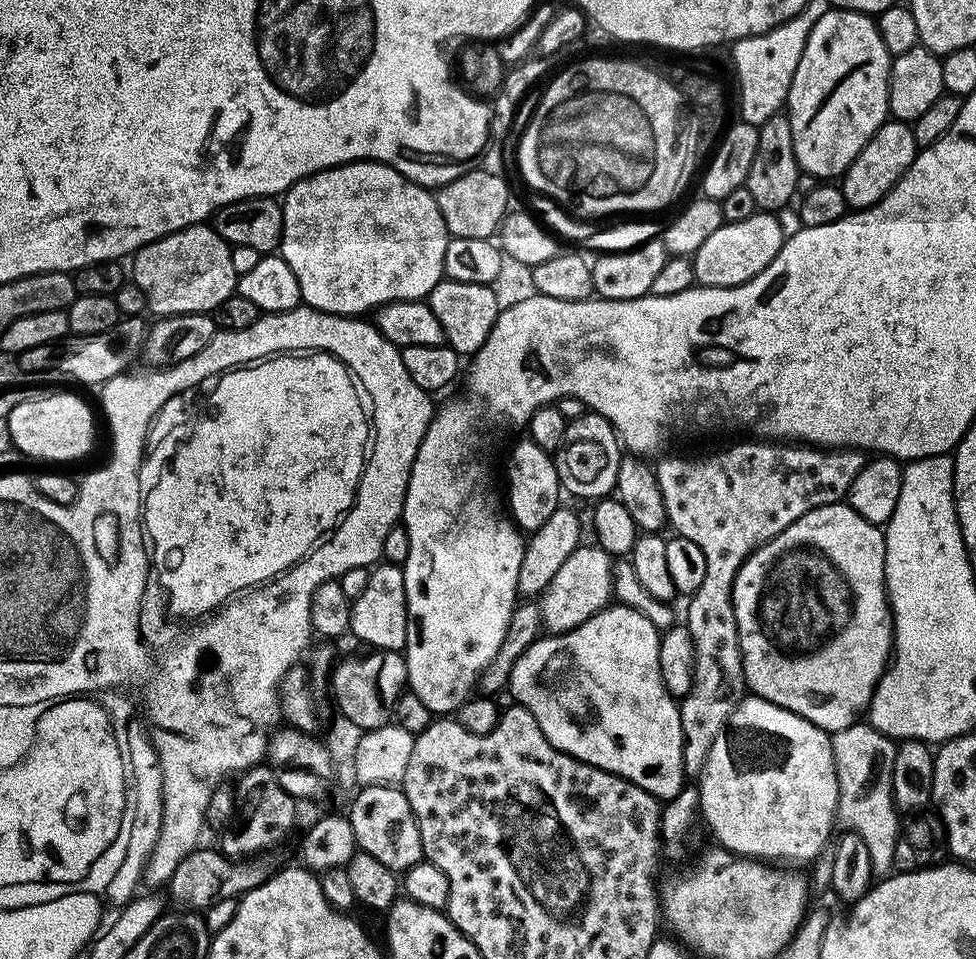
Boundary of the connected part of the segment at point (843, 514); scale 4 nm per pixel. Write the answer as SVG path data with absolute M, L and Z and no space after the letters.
M847 503L831 504L825 508L815 508L808 512L794 526L790 526L777 540L764 544L742 566L734 582L734 610L738 618L740 649L744 655L744 676L748 679L748 690L753 697L782 706L818 726L822 731L835 734L857 723L859 712L867 713L876 696L876 688L889 671L894 656L894 625L892 609L886 584L886 542L884 532L877 525L866 522Z

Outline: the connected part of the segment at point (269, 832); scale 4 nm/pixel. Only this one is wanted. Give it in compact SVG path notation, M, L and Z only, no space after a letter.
M268 766L252 768L239 779L238 806L242 828L228 831L220 845L221 852L233 860L246 860L278 847L290 834L298 814L298 802L281 786L277 773Z

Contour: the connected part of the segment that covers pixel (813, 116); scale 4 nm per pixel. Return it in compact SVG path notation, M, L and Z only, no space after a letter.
M829 10L826 18L814 26L814 34L810 34L810 42L806 42L806 54L802 54L802 62L798 62L798 74L794 74L794 86L790 86L786 105L786 115L794 130L796 157L807 175L809 172L817 176L820 182L832 182L843 177L878 130L889 123L888 91L893 59L877 21L863 12Z

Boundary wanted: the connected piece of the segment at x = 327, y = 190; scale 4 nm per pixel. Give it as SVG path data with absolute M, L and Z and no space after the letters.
M361 162L342 168L327 168L300 180L283 197L282 235L278 252L298 274L302 298L307 307L331 316L364 318L385 304L399 300L427 301L445 279L448 227L429 189L410 182L398 170L385 164Z

